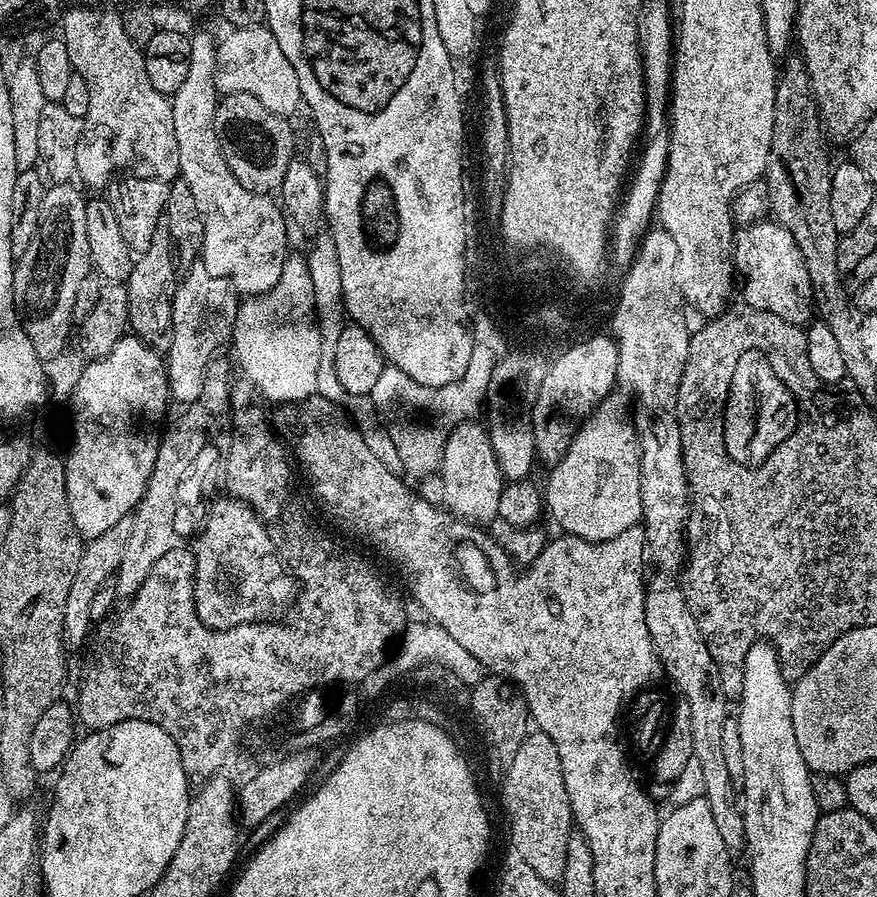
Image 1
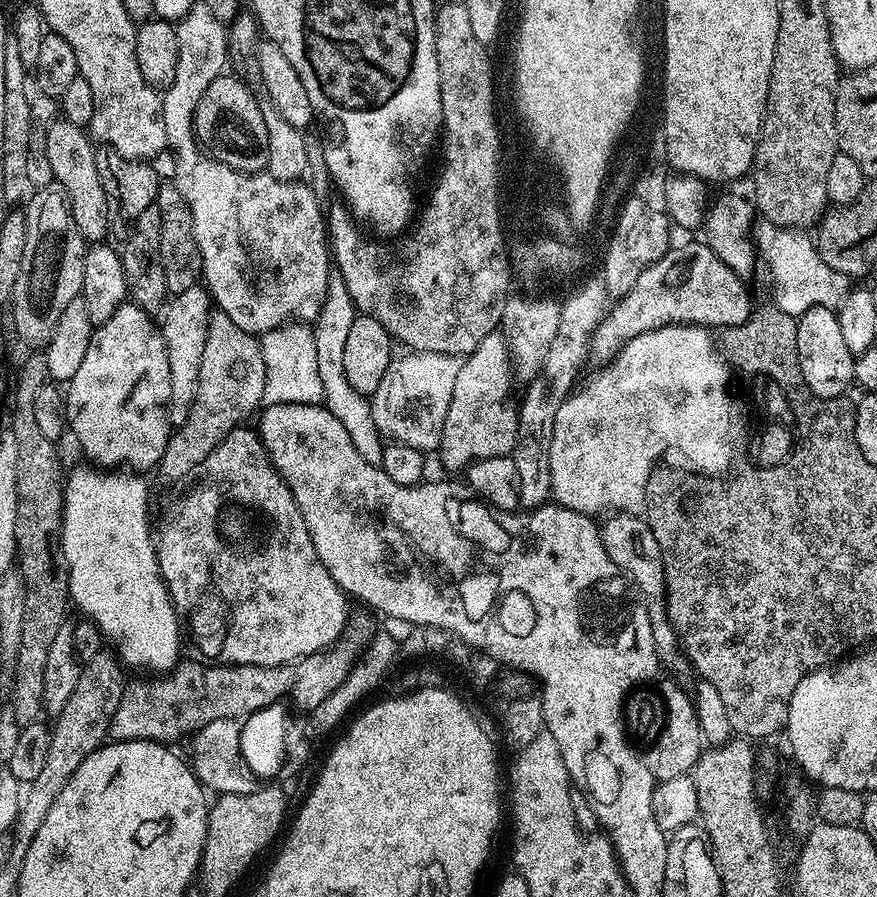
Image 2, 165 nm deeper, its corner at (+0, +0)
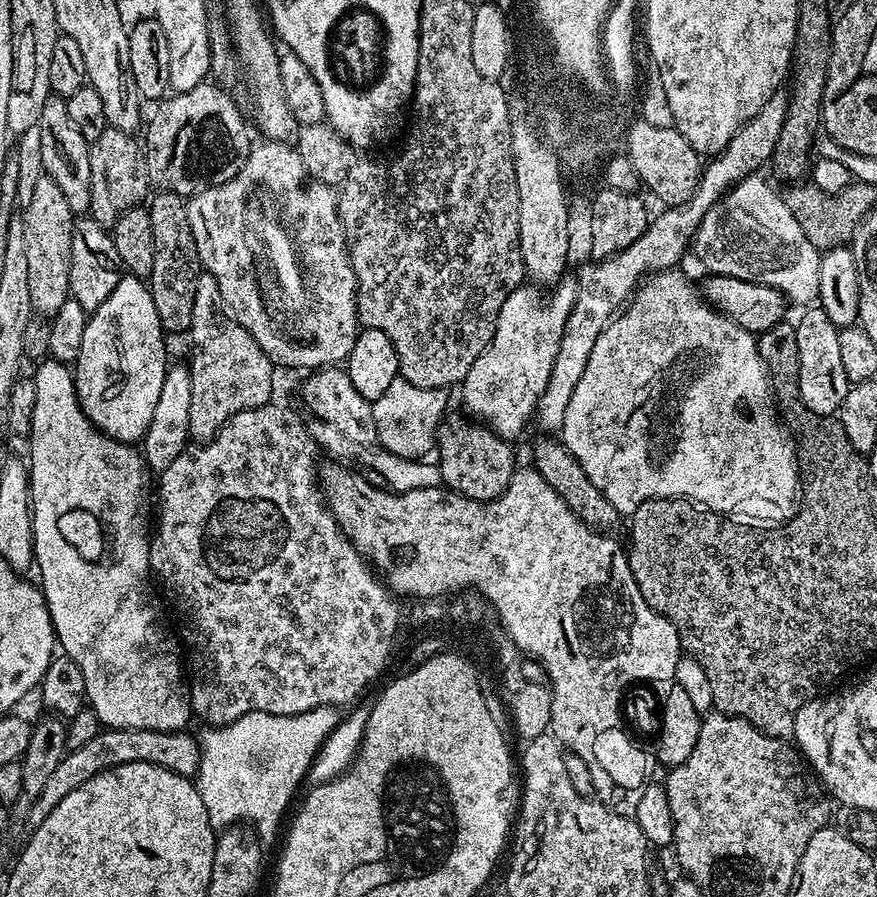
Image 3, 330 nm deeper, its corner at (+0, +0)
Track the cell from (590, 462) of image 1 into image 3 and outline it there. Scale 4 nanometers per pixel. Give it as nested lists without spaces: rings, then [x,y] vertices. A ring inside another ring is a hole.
[[[680,270],[656,271],[645,276],[622,311],[608,321],[602,334],[598,334],[598,342],[594,342],[594,350],[590,350],[586,370],[582,370],[578,386],[574,386],[570,406],[566,406],[562,439],[570,454],[578,458],[582,470],[586,470],[586,478],[590,478],[590,482],[594,482],[594,486],[598,486],[598,490],[602,490],[602,494],[614,502],[621,514],[630,514],[639,504],[654,496],[671,496],[699,502],[721,514],[741,512],[742,515],[749,516],[744,518],[752,522],[783,522],[795,514],[798,493],[802,488],[800,462],[796,459],[796,445],[778,415],[772,384],[768,380],[768,371],[762,362],[756,341],[757,337],[753,333],[738,326],[738,322],[734,322],[731,316],[724,315],[705,300],[701,289],[697,285],[695,288]]]

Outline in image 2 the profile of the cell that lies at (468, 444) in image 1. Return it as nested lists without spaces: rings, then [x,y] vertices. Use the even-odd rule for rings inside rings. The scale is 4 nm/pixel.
[[[495,331],[482,338],[479,346],[463,357],[463,362],[454,382],[454,398],[450,398],[450,410],[446,410],[446,426],[438,449],[441,462],[452,472],[467,469],[476,460],[511,456],[520,421],[514,396],[512,400],[512,358],[508,355],[508,344],[503,335]]]

